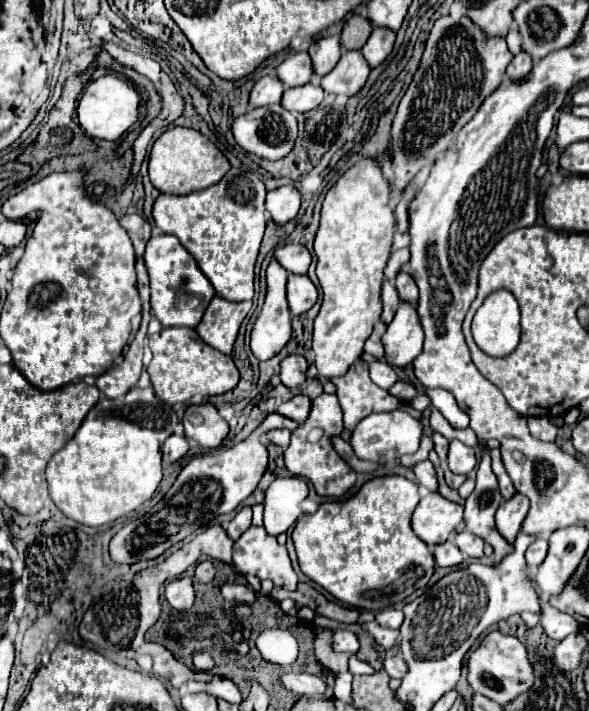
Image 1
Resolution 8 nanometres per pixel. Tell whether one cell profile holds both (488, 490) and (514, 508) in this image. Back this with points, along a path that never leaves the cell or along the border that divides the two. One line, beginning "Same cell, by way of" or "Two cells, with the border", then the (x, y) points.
Two cells, with the border (502, 500), (495, 515), (495, 525), (502, 538), (505, 538), (505, 541), (510, 546), (514, 546)

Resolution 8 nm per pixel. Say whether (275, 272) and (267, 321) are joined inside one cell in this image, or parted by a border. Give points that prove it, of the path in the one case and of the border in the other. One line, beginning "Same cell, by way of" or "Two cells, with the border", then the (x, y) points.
Same cell, by way of (275, 297)

